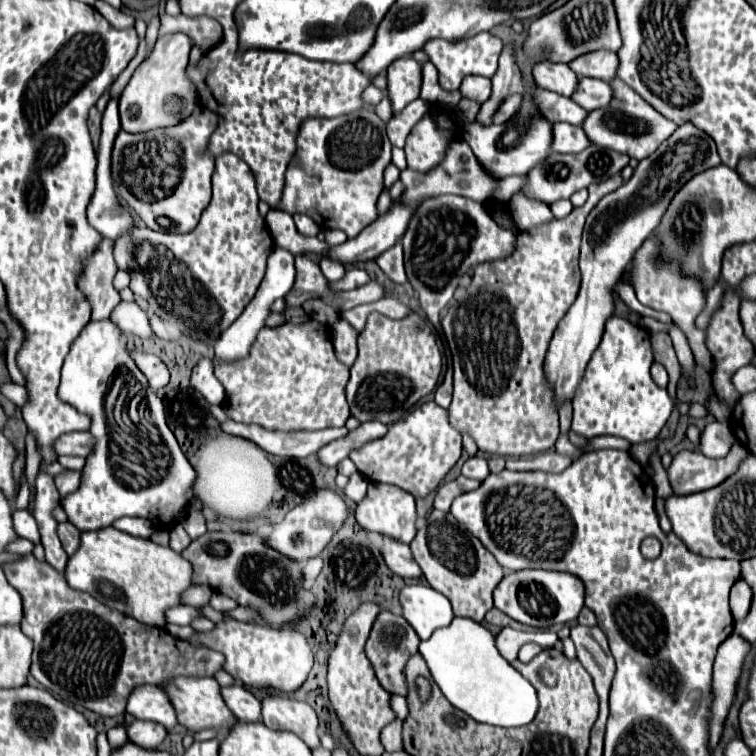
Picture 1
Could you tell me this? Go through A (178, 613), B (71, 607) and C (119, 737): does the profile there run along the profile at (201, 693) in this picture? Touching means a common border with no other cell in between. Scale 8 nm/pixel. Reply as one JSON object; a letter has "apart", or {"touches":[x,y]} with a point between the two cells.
{"A":"apart","B":{"touches":[186,676]},"C":"apart"}

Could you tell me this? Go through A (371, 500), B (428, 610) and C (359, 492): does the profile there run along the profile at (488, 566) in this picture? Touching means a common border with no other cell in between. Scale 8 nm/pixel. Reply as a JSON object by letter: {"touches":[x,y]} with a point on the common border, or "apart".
{"A":{"touches":[414,535]},"B":{"touches":[443,595]},"C":"apart"}

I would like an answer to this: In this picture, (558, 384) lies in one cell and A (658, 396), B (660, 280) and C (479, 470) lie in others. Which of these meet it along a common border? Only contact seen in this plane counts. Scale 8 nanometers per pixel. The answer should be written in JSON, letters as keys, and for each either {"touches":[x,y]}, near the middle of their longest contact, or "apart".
{"A":{"touches":[591,355]},"B":{"touches":[637,250]},"C":"apart"}

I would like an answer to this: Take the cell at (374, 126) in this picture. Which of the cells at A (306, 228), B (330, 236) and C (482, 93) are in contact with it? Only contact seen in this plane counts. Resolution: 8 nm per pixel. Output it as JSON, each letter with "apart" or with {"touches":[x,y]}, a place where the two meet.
{"A":{"touches":[310,218]},"B":{"touches":[338,230]},"C":"apart"}

